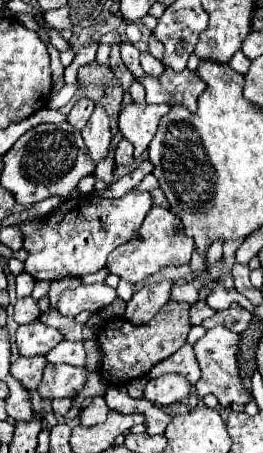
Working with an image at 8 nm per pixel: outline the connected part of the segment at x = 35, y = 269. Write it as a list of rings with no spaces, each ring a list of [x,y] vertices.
[[[132,190],[122,198],[116,200],[92,200],[88,196],[82,198],[74,198],[64,202],[58,210],[52,212],[52,216],[48,220],[44,220],[42,226],[38,224],[24,224],[24,232],[26,232],[26,240],[24,240],[24,248],[30,252],[28,260],[26,260],[26,272],[34,276],[34,280],[54,280],[60,276],[86,276],[92,272],[98,272],[100,268],[106,266],[106,258],[108,254],[128,242],[140,228],[146,212],[152,208],[152,198],[148,192],[138,192]]]

